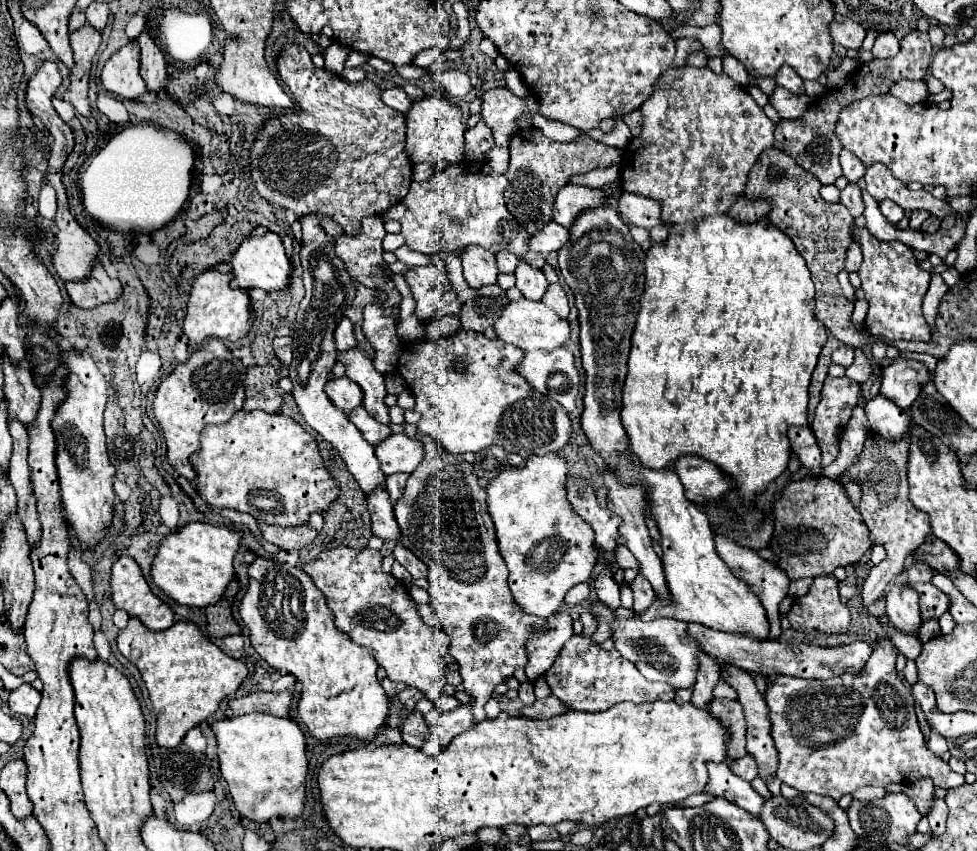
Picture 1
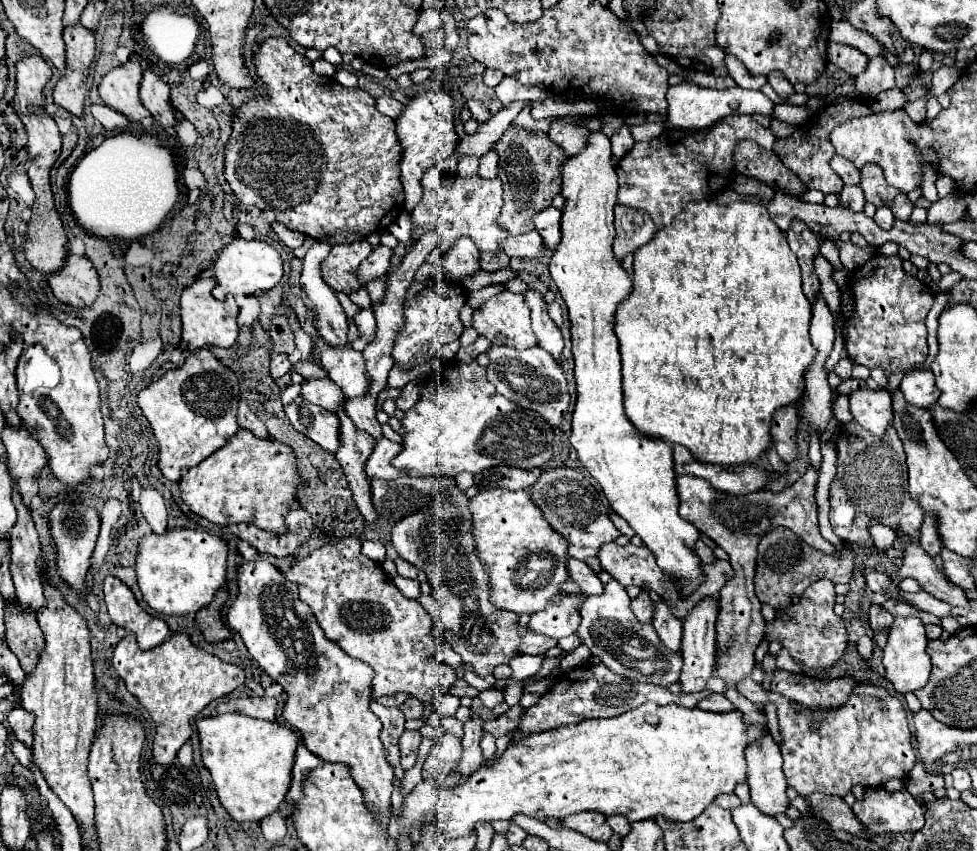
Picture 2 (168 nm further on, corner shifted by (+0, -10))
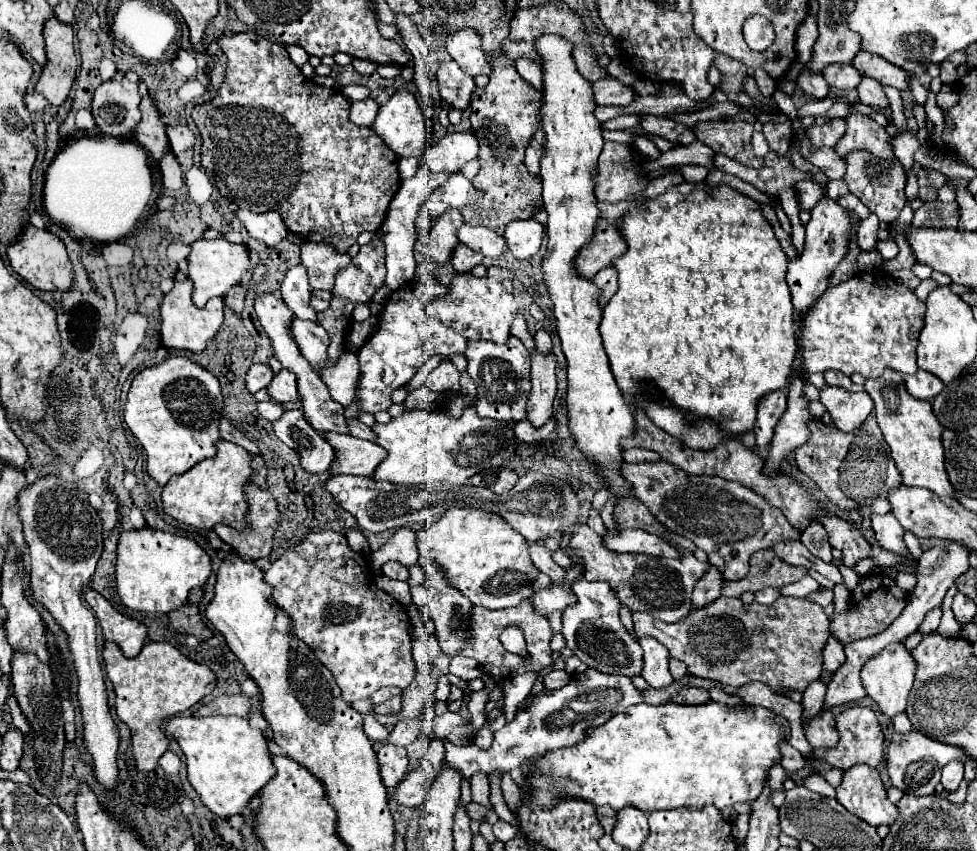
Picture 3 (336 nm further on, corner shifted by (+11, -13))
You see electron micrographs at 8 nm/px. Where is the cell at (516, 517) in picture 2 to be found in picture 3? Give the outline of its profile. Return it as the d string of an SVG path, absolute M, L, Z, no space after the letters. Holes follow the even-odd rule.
M468 505L450 507L436 523L420 529L416 541L420 555L419 566L424 567L426 561L438 563L446 573L448 581L456 589L460 589L474 605L482 605L486 609L506 609L506 607L516 607L518 603L522 603L522 599L532 599L534 595L532 583L538 579L540 571L538 567L534 567L534 563L530 563L530 555L526 551L528 541L522 535L518 535L502 517L490 511Z

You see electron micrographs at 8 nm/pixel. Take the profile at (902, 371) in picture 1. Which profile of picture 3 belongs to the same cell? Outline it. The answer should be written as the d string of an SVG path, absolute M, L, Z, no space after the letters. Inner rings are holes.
M918 369L914 375L904 379L906 383L906 391L914 397L914 399L922 399L922 401L932 401L934 395L938 395L942 391L942 381L922 369Z

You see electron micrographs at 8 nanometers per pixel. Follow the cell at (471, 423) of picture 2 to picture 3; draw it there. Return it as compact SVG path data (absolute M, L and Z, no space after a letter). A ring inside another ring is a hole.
M470 405L462 411L460 417L450 417L446 411L404 411L400 417L392 419L388 425L374 425L378 435L376 443L388 451L388 457L374 471L374 479L392 481L400 485L424 485L436 481L448 481L452 485L464 485L480 469L502 467L504 461L514 459L520 447L520 441L514 437L514 429L506 421L478 417L476 409Z

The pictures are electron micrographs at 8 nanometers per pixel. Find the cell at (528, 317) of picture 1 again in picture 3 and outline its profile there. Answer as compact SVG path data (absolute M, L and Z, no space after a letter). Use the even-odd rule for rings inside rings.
M460 273L452 279L450 293L444 299L436 299L426 307L426 313L438 317L444 325L452 327L466 339L486 339L498 345L510 339L510 327L518 313L514 295L506 293L502 283L490 277L472 277L470 273Z

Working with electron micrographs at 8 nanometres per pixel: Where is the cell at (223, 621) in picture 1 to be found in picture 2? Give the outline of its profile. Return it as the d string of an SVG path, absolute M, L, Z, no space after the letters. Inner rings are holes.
M219 590L219 592L215 594L213 602L211 602L209 606L201 608L201 610L195 614L195 622L197 622L199 630L203 632L205 640L211 642L211 644L213 644L213 642L223 642L223 640L231 638L231 632L225 628L225 624L223 624L223 620L221 620L221 606L223 606L223 602L227 600L223 594L225 594L225 592Z

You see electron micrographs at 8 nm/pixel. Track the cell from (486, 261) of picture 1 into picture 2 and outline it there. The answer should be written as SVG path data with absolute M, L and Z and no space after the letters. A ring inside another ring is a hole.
M461 236L443 254L441 266L453 280L463 280L467 276L473 276L473 272L479 270L477 258L479 258L479 250L475 242L469 236Z

